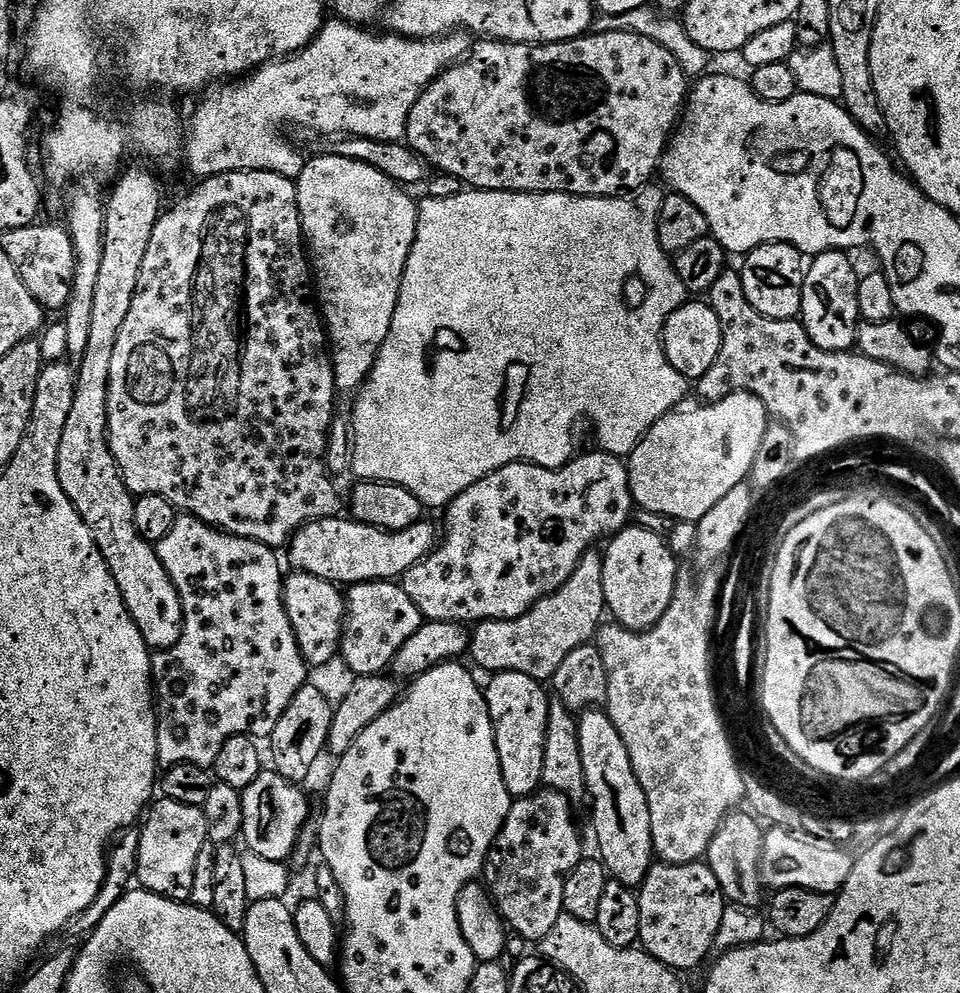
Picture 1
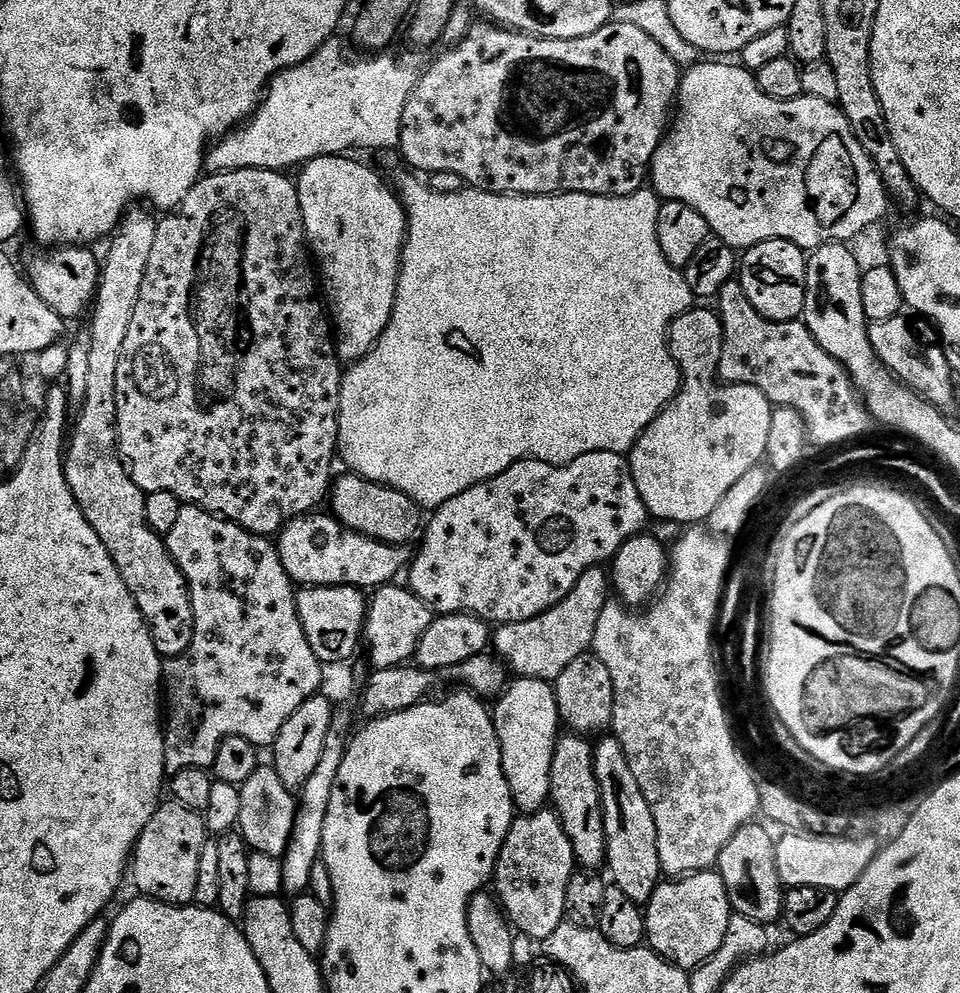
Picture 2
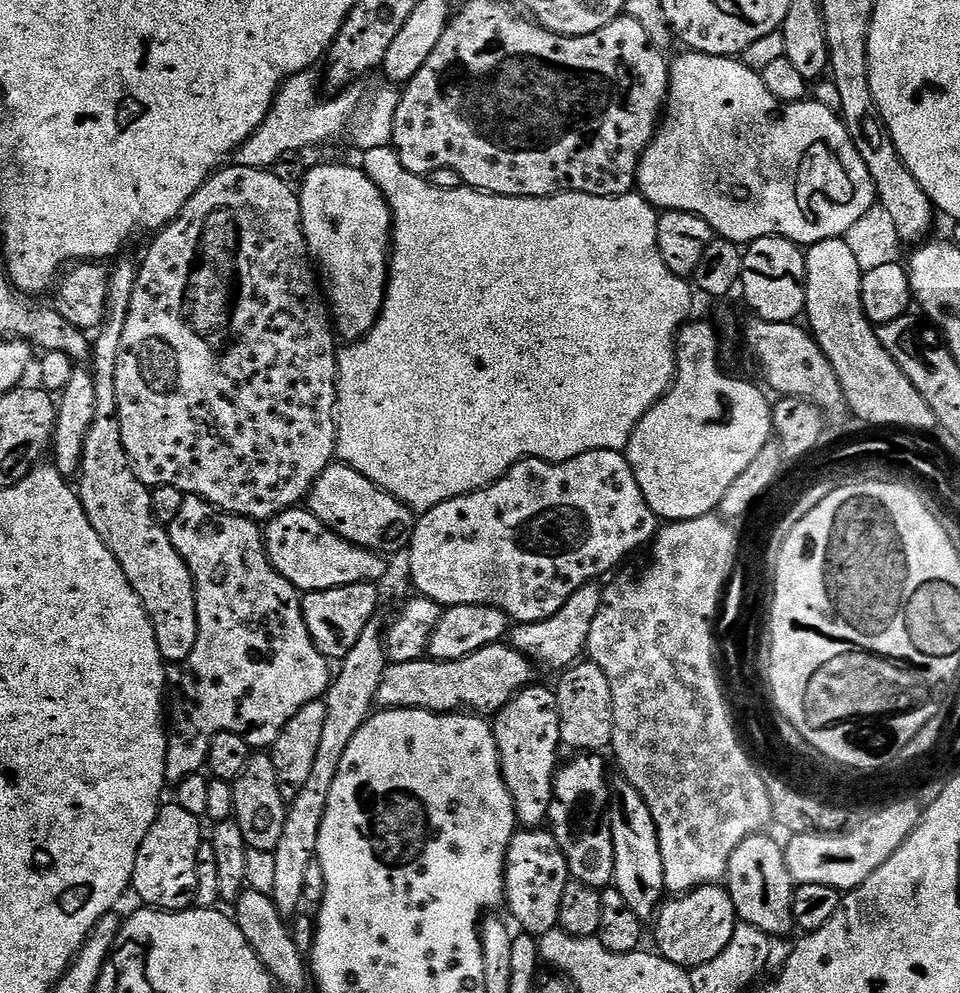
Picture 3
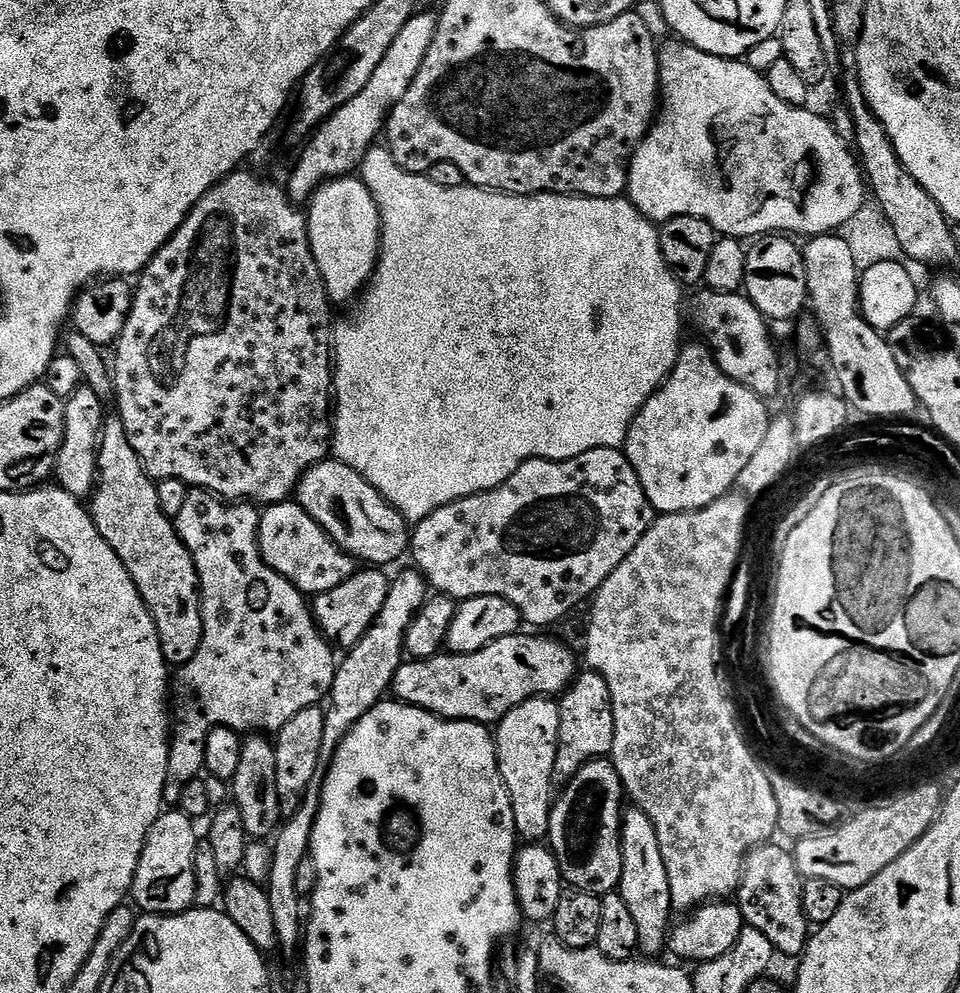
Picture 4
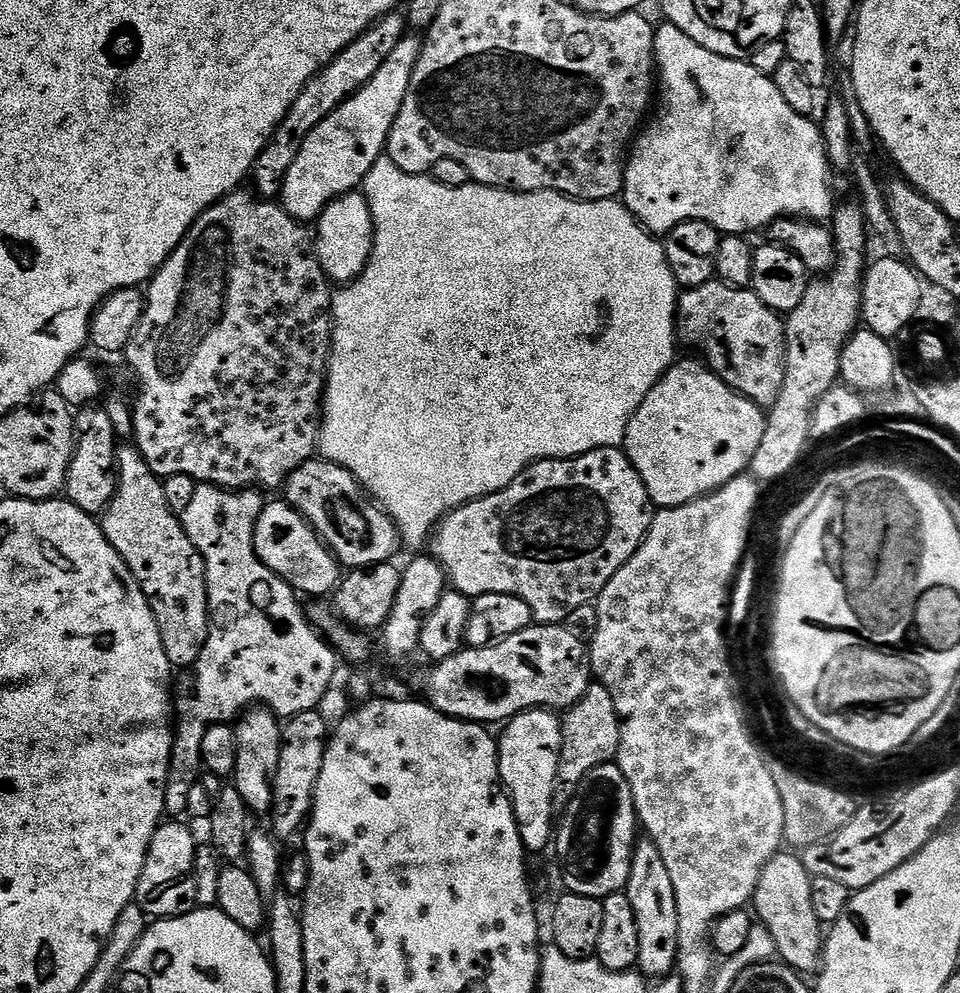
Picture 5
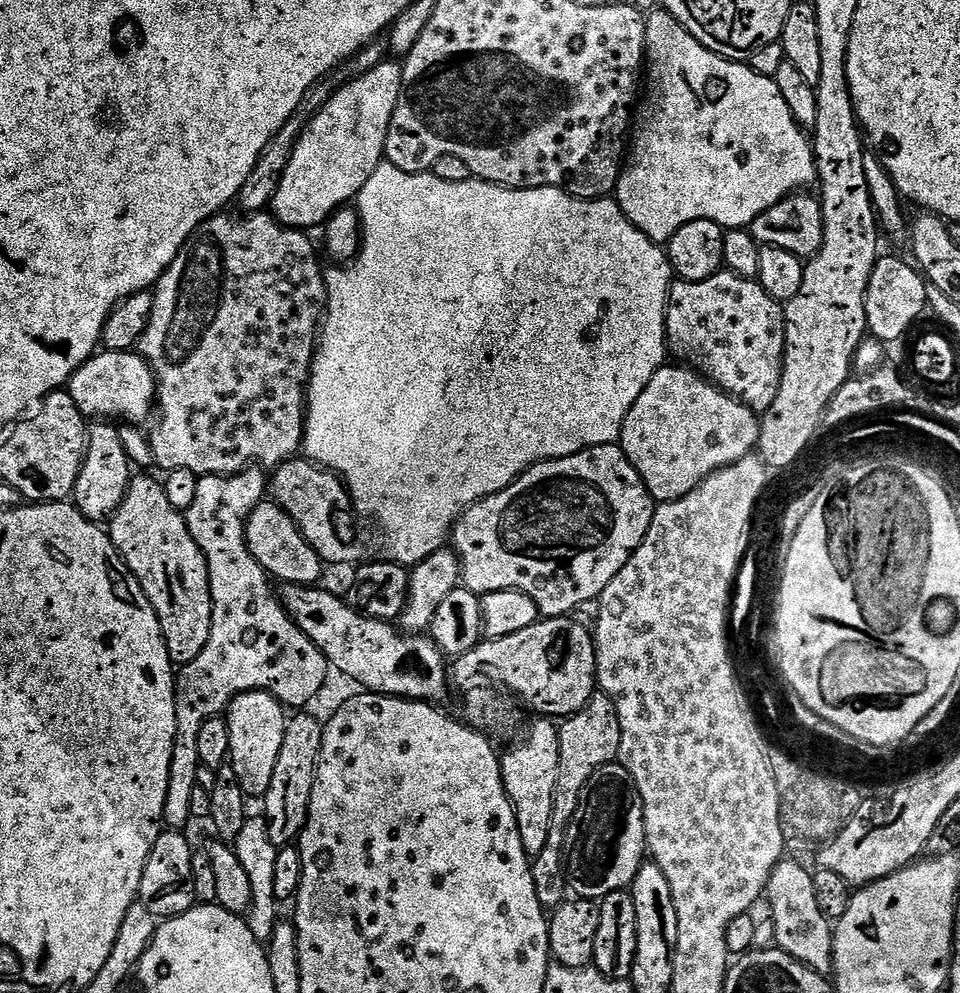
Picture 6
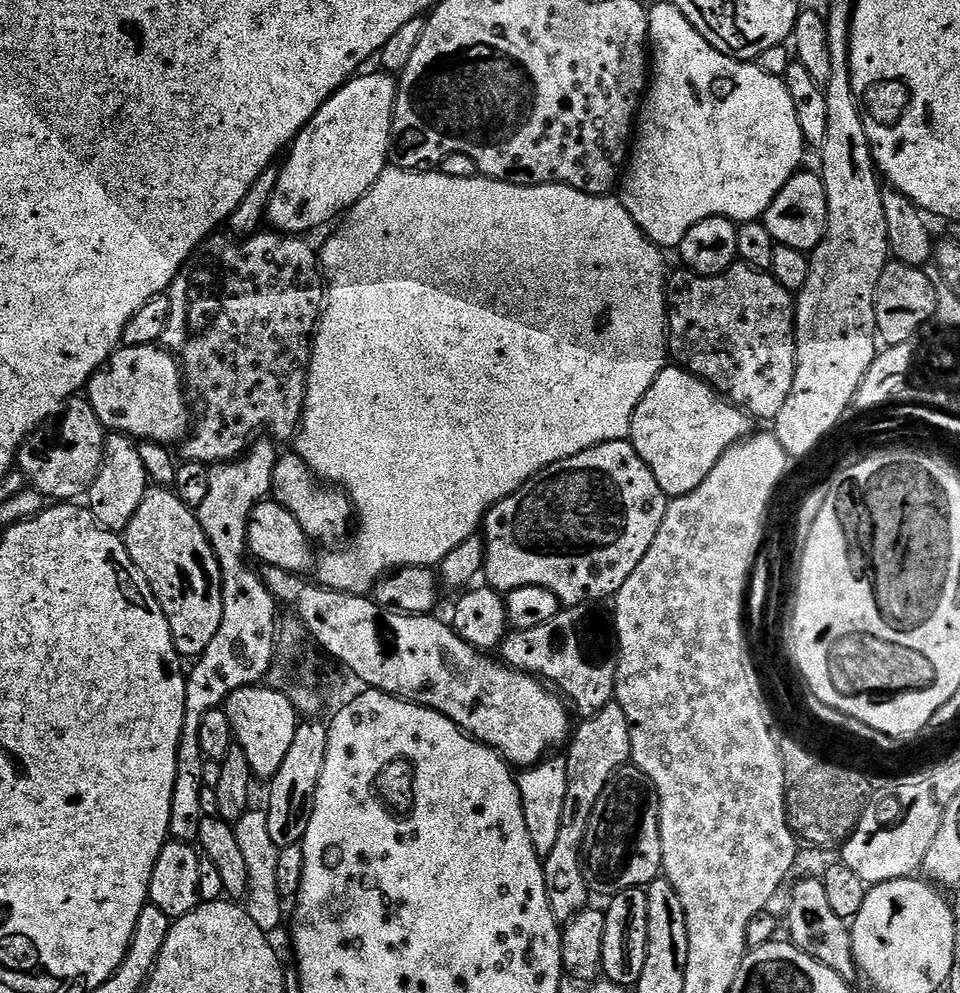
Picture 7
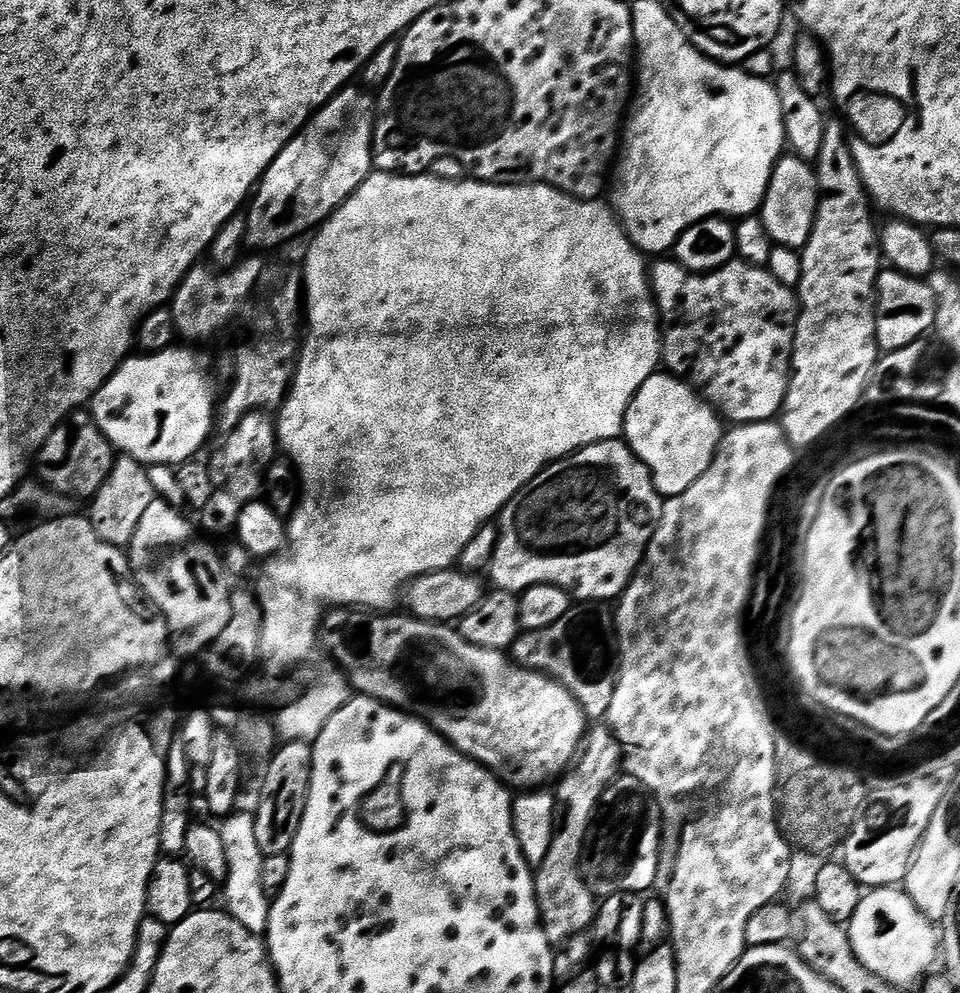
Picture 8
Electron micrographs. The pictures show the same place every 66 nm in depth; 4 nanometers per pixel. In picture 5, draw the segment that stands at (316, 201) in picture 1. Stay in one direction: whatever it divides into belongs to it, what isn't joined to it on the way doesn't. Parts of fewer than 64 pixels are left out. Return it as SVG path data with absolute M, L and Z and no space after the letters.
M348 192L326 206L314 224L314 247L322 270L333 285L351 284L364 273L372 253L372 211L364 195Z

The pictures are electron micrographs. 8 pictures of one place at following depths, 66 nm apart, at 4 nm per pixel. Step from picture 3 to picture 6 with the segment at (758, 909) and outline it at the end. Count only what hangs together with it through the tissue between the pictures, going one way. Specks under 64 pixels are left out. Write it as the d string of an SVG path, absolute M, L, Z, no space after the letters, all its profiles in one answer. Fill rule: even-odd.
M791 858L781 860L772 872L768 884L780 884L780 892L766 892L766 902L770 919L775 926L775 945L781 952L790 954L795 960L802 961L808 968L823 976L833 973L834 928L827 916L822 914L814 893L813 875ZM784 899L784 914L778 914L776 904Z

